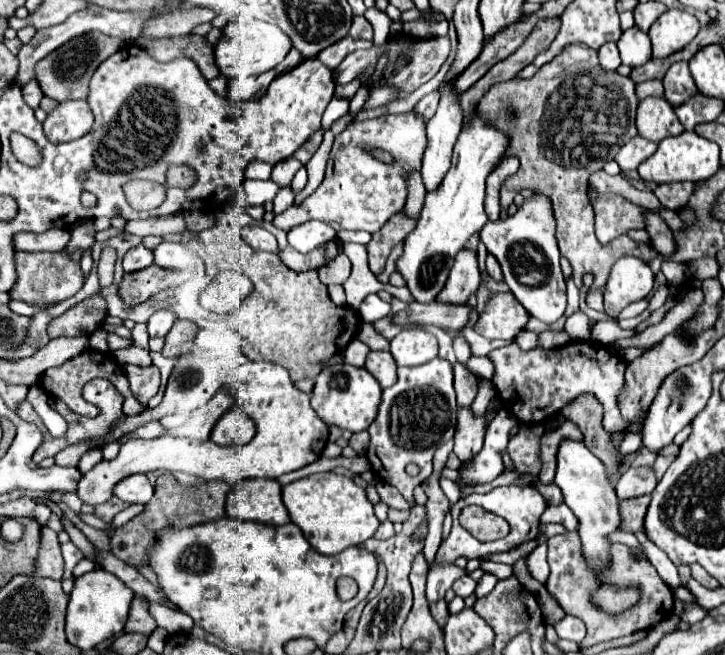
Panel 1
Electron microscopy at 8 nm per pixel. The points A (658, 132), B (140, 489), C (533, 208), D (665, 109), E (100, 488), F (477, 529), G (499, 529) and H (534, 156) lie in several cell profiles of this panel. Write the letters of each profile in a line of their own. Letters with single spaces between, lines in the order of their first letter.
A D
B
C
E
F G
H

